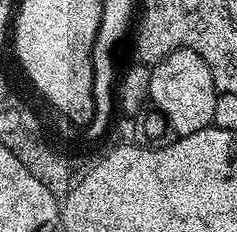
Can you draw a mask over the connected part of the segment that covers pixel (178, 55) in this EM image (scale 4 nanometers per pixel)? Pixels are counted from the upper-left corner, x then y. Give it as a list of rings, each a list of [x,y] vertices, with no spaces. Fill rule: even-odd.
[[[189,48],[174,50],[166,58],[151,65],[152,77],[148,99],[170,122],[177,137],[189,136],[209,127],[214,118],[214,102],[218,95],[216,83],[210,74],[210,66]]]

